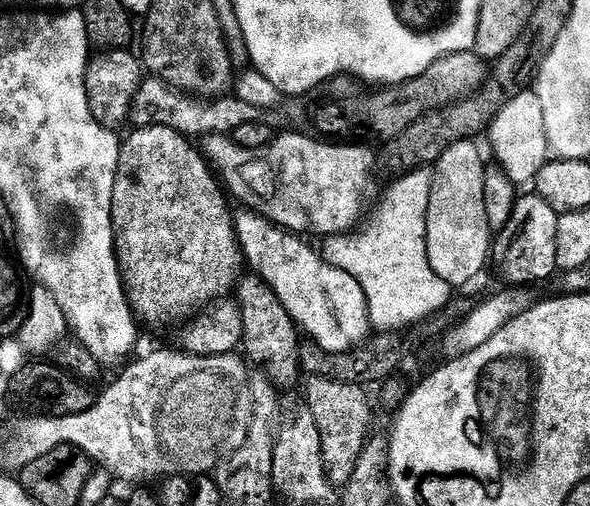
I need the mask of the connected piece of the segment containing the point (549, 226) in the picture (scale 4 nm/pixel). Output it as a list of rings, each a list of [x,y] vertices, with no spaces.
[[[528,192],[527,195],[516,197],[515,207],[513,208],[509,220],[504,226],[498,227],[497,233],[494,235],[491,243],[491,253],[489,255],[490,265],[495,266],[495,270],[504,278],[508,287],[525,286],[530,287],[531,282],[543,282],[551,273],[556,273],[557,267],[557,246],[556,234],[557,224],[559,223],[559,215],[553,208],[549,208],[549,204],[545,204],[545,200],[540,194]]]

